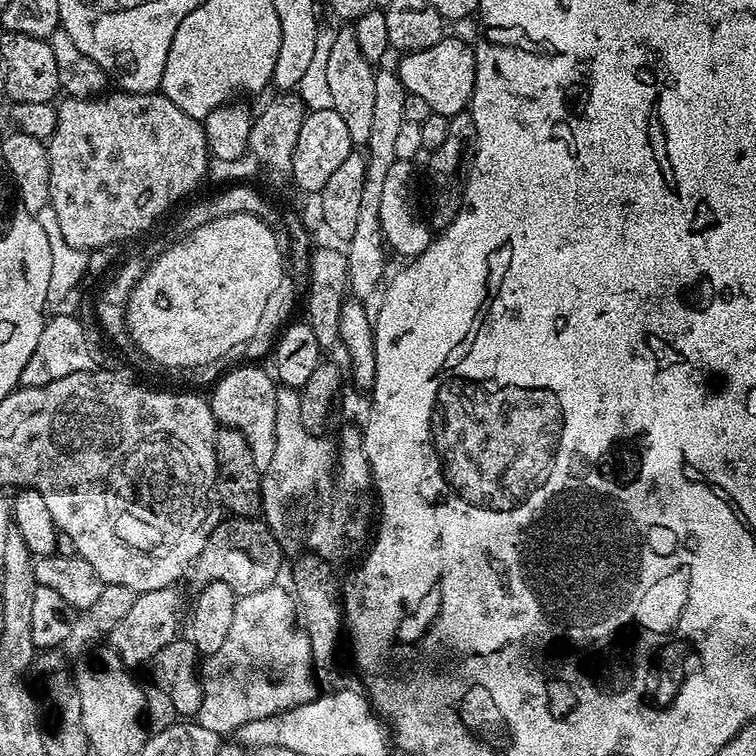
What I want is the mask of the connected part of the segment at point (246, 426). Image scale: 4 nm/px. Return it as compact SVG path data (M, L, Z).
M236 366L225 371L215 381L210 403L217 425L231 428L240 433L250 446L250 454L254 458L254 466L263 474L270 466L270 458L274 458L274 422L276 421L276 389L277 381L256 366Z

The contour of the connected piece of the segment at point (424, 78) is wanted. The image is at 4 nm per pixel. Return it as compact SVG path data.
M445 38L422 52L410 52L401 55L399 59L398 75L404 83L405 92L413 92L421 96L425 102L430 102L433 112L451 118L461 115L469 107L476 81L476 53L465 41Z

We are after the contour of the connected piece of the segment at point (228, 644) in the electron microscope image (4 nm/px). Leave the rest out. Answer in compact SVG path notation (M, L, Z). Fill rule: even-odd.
M275 583L269 588L254 590L254 594L239 597L222 646L203 661L204 697L194 720L207 729L232 734L243 723L278 712L279 694L269 683L271 675L260 672L260 668L272 666L273 661L282 658L282 653L289 647L284 640L284 628L291 626L292 611L298 608L298 604L288 588L280 587Z

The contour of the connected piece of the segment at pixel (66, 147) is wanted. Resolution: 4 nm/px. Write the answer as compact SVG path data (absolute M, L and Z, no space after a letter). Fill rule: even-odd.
M109 91L103 98L64 98L64 101L61 99L56 109L56 128L53 130L51 139L47 141L50 158L50 194L52 195L50 207L54 210L54 214L58 214L58 226L62 230L62 238L71 248L91 250L106 246L108 243L120 244L131 236L146 231L171 204L176 204L183 196L190 195L199 186L200 179L203 176L207 177L210 172L210 140L204 137L205 125L201 121L190 118L182 110L178 110L178 106L174 106L174 102L170 102L170 98L166 98L159 91L115 91Z

